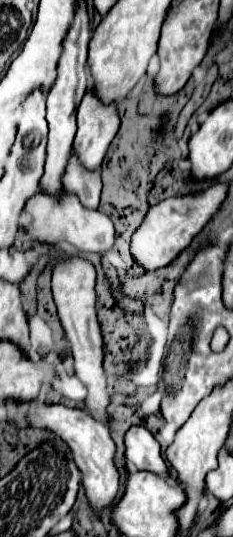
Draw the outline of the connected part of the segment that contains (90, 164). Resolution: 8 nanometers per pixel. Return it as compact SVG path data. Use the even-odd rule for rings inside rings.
M90 91L78 107L78 131L74 137L74 153L88 171L100 171L108 145L112 143L120 119L116 105L102 105Z

